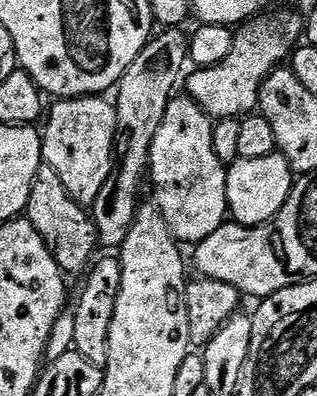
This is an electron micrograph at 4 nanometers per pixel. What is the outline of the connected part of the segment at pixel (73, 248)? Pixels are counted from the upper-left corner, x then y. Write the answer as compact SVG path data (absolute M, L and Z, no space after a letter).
M46 164L41 165L30 188L26 216L28 222L38 231L38 235L42 235L46 247L54 255L58 267L65 274L80 272L83 274L93 264L97 256L98 238L92 214L70 196L66 187L62 187L62 179L58 179L56 172Z

